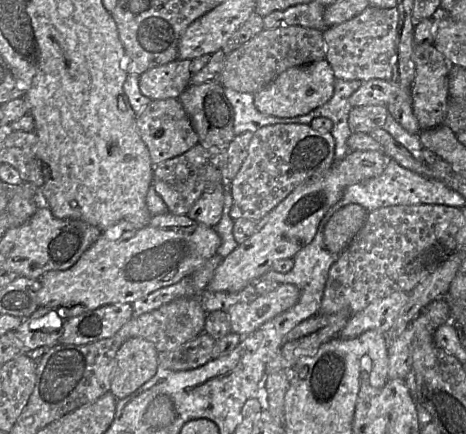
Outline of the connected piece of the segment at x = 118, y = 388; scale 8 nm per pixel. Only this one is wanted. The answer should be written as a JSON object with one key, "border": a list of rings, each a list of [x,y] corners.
{"border":[[[141,337],[126,340],[117,351],[110,393],[118,399],[137,391],[156,373],[159,353],[154,344]]]}

